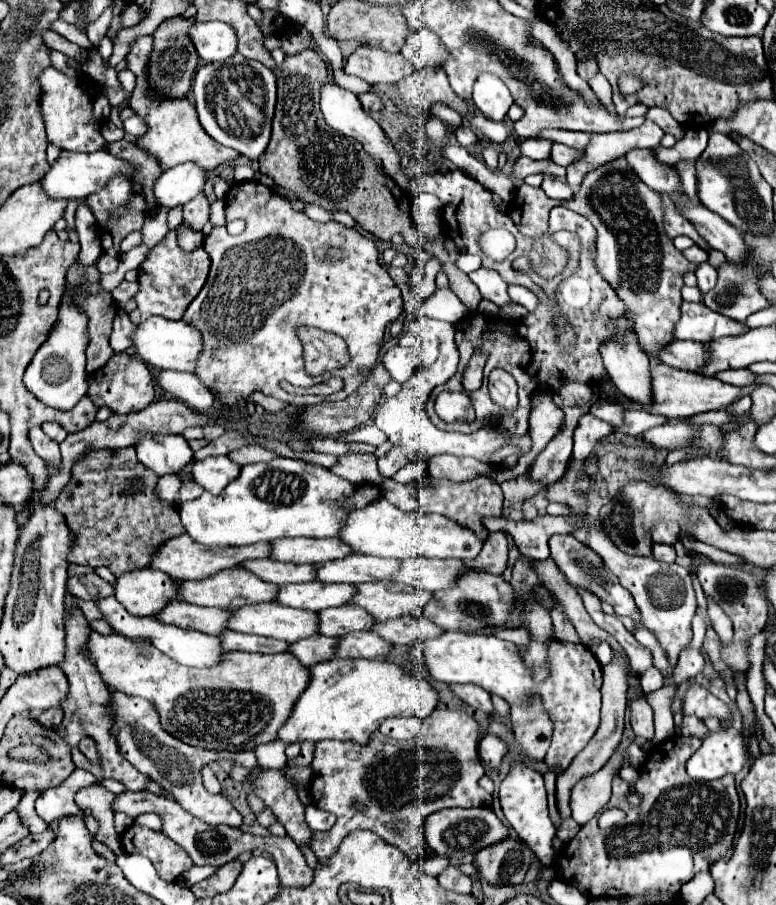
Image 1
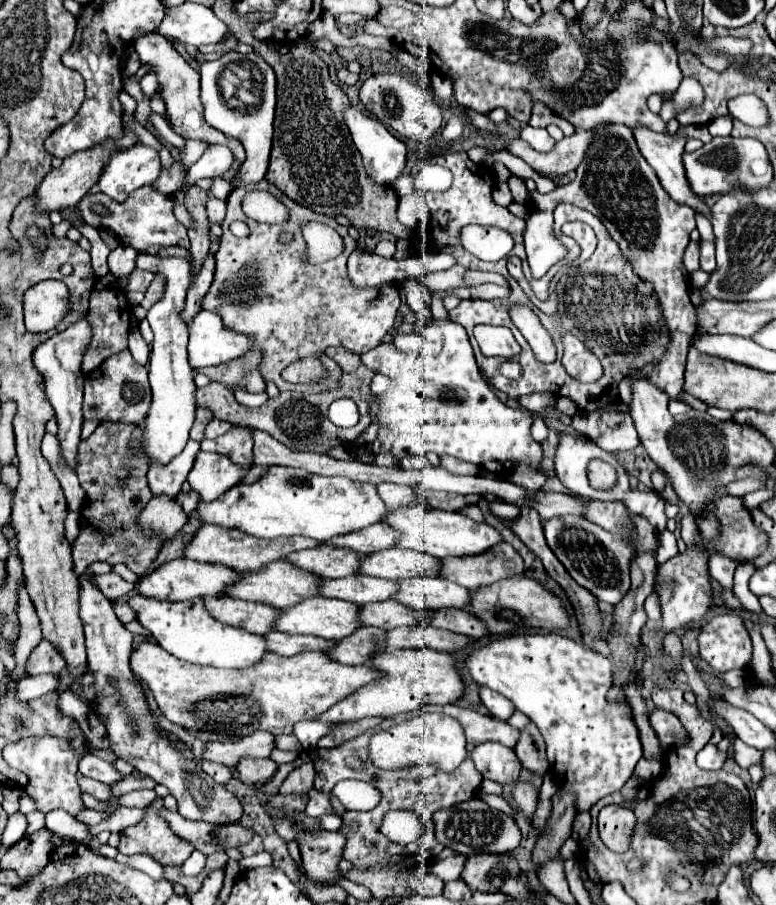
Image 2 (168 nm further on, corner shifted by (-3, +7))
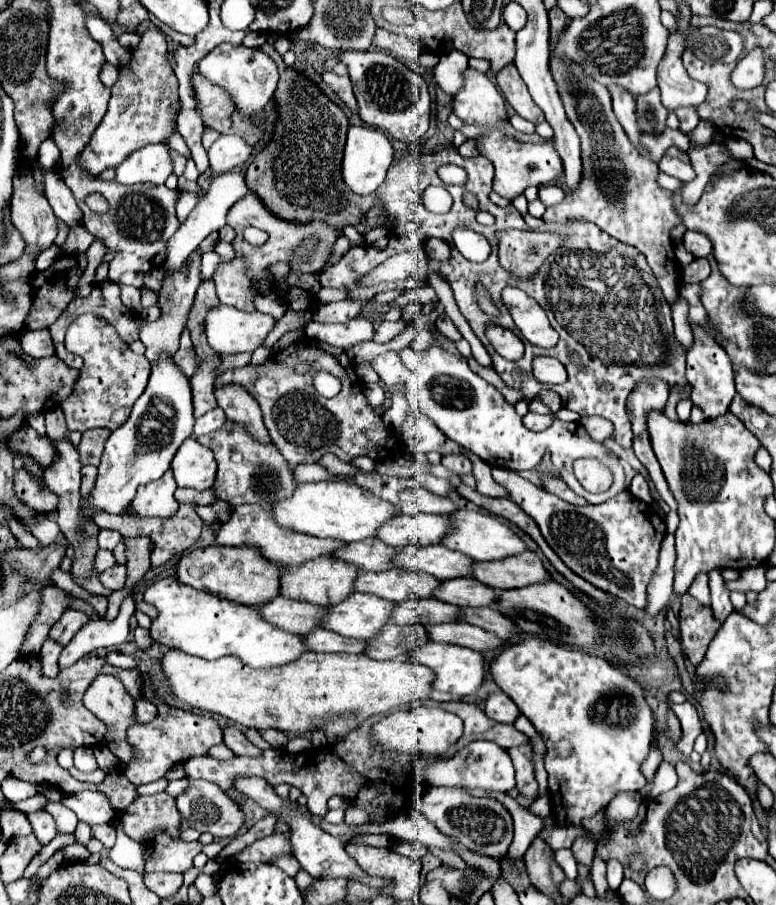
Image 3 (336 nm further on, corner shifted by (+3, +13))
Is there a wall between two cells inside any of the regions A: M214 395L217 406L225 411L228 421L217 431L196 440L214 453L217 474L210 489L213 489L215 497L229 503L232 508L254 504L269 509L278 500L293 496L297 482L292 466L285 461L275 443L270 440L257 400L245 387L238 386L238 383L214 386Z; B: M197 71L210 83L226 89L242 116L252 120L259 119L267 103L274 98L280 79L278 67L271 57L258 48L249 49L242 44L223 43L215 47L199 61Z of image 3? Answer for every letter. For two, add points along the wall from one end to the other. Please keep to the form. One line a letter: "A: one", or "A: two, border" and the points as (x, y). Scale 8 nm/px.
A: two, border (228, 420), (241, 423), (256, 438), (263, 442), (270, 440)
B: one

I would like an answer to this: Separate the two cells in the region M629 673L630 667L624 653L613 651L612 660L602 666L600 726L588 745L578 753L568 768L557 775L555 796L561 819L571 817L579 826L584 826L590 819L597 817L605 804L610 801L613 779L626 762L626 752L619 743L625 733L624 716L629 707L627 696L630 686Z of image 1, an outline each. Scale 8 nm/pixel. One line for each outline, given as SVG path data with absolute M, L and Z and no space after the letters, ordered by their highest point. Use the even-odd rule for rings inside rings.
M613 651L612 660L609 664L602 666L603 684L601 688L601 715L600 726L596 730L596 734L591 738L588 745L572 760L568 768L561 774L557 775L555 785L555 796L557 800L557 808L561 819L571 817L570 799L571 793L575 785L587 776L595 774L604 767L606 761L610 759L610 755L615 748L619 747L620 740L625 733L624 716L629 707L628 687L629 684L629 663L626 661L624 653Z
M622 747L615 748L601 770L582 779L573 788L570 799L571 818L579 826L584 826L590 819L597 817L610 801L611 785L626 762L625 756Z

